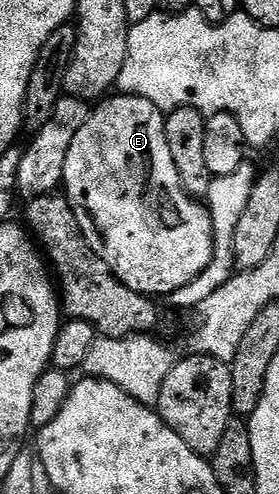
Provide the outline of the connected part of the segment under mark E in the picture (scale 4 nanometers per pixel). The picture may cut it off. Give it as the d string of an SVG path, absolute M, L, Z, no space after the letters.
M131 94L114 97L100 101L85 120L85 128L77 132L73 148L65 156L62 189L87 242L109 264L117 280L138 294L166 296L205 272L215 251L213 220L206 205L187 194L177 176L177 164L173 164L169 140L165 140L164 111Z

